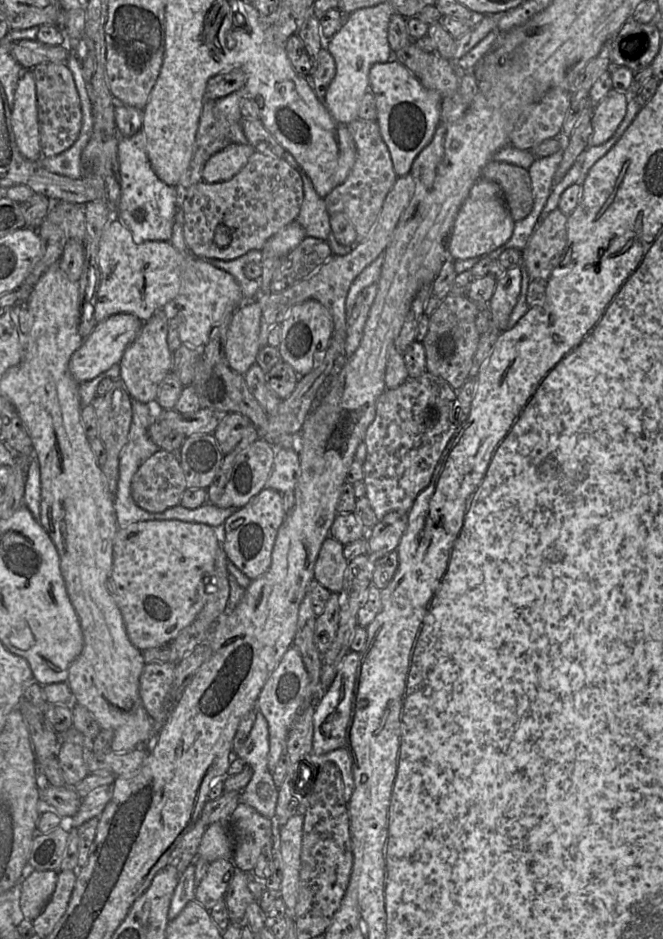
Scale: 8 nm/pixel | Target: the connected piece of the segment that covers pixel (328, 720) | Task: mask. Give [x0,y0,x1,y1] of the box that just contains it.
[313,651,360,755]

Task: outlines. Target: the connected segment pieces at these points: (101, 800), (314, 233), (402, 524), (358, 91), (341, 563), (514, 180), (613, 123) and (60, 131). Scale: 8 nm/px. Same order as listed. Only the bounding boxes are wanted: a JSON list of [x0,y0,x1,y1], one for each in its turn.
[[59,785,112,830],[282,151,331,241],[367,512,408,559],[323,3,394,124],[314,536,348,594],[482,160,534,222],[589,88,628,146],[32,62,82,156]]

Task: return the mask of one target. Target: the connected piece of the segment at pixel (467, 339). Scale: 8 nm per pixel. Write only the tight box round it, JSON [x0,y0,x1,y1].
[422,294,480,390]

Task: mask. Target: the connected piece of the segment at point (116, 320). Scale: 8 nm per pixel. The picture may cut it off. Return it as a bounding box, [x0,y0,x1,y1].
[68,314,144,384]

